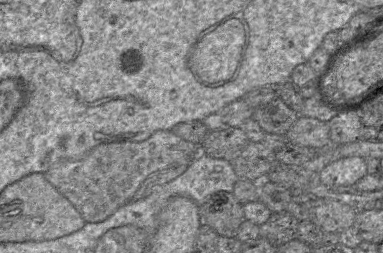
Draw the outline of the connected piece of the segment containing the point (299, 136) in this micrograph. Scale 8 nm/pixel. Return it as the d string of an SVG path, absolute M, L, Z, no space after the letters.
M298 116L286 136L289 143L323 150L331 146L329 124L316 118Z

